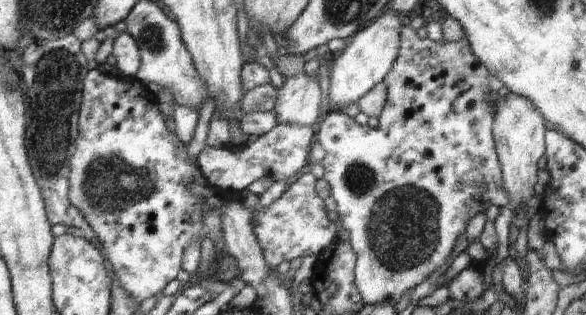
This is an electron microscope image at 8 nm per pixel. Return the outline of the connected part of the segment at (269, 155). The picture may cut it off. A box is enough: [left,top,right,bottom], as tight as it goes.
[194,123,315,194]

